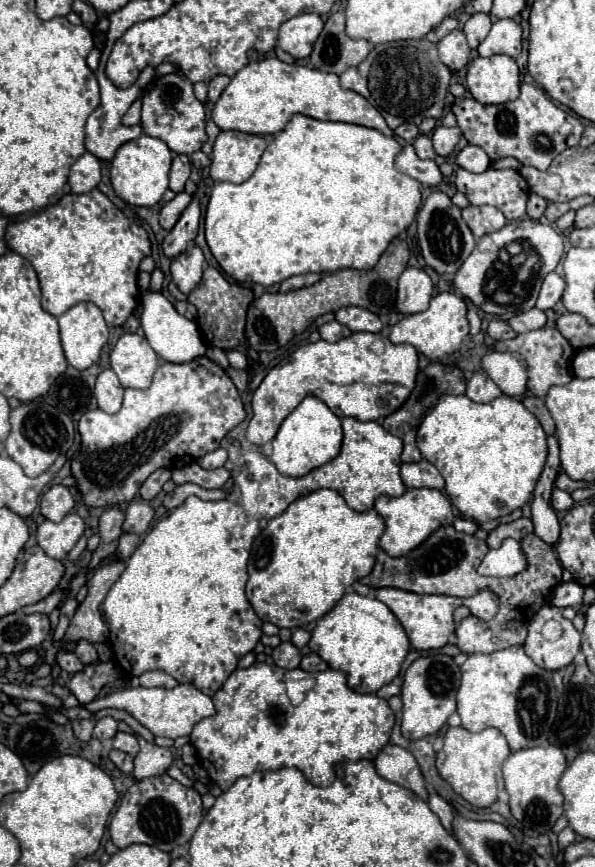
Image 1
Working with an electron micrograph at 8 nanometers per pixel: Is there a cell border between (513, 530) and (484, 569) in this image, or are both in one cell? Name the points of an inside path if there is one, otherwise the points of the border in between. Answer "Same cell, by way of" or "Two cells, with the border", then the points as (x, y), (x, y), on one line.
Two cells, with the border (488, 548), (496, 549), (497, 547), (501, 546), (501, 543), (504, 542), (505, 539), (508, 538), (513, 538), (519, 541)

